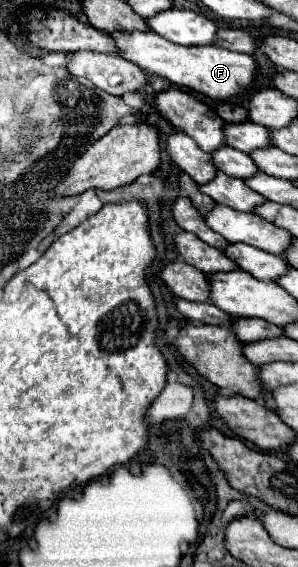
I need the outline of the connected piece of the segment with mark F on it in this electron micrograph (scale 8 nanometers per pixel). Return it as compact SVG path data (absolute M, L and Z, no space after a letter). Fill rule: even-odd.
M115 32L111 36L117 48L121 50L123 58L135 62L145 72L155 72L181 88L195 90L217 102L225 102L235 96L245 96L253 88L259 74L259 64L253 54L233 52L215 44L181 46L181 44L171 44L161 36L155 36L155 32Z

